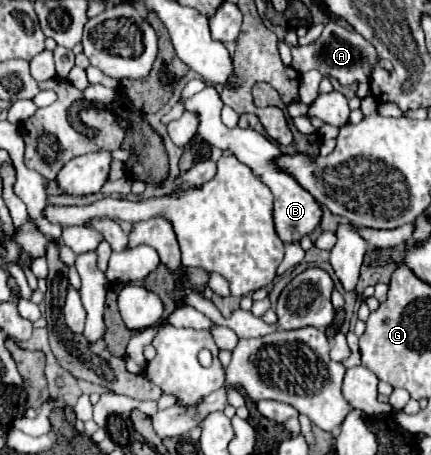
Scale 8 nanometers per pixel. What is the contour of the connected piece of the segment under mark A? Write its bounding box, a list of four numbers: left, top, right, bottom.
[292,22,388,86]

